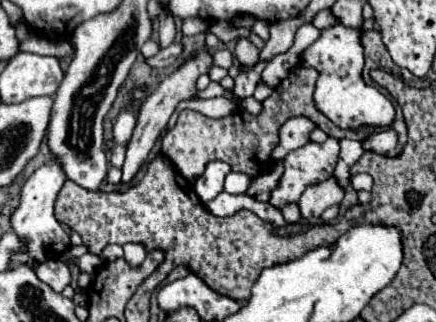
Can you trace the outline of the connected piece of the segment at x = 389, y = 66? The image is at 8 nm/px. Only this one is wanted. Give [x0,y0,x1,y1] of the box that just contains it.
[363,31,397,83]

